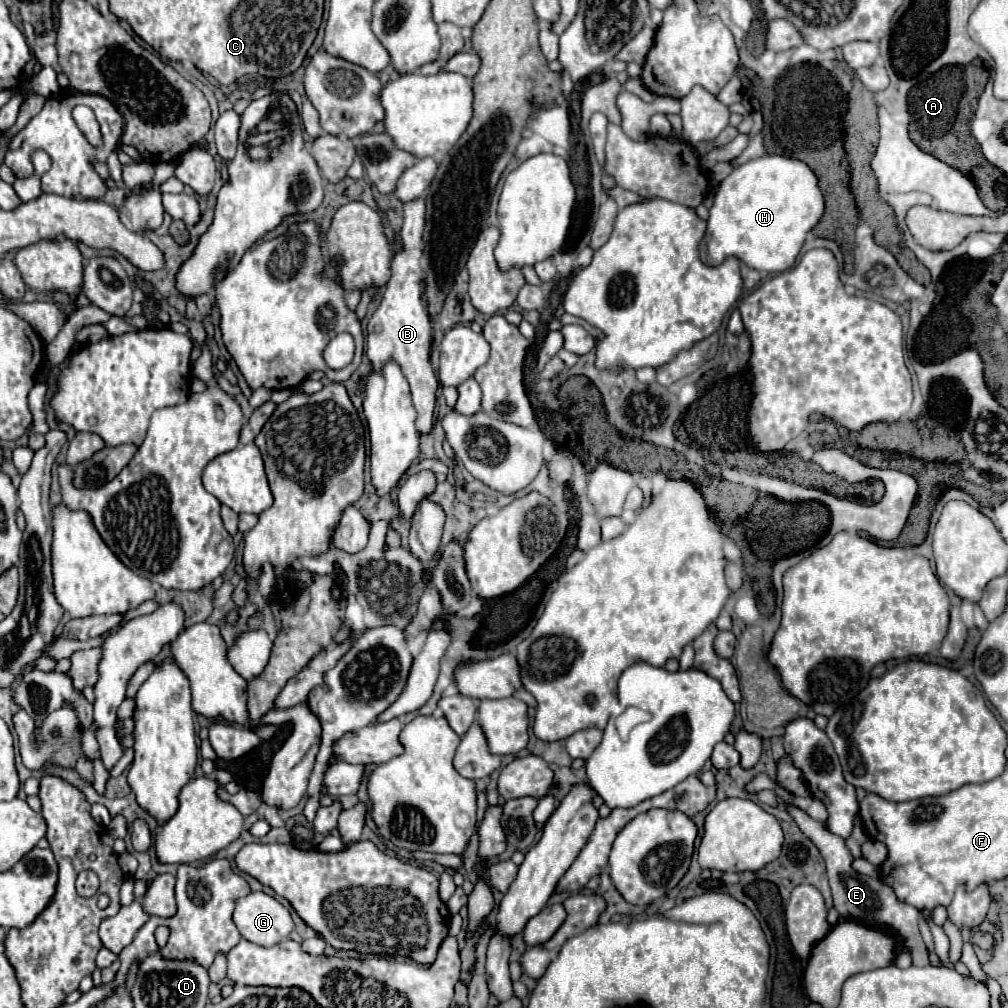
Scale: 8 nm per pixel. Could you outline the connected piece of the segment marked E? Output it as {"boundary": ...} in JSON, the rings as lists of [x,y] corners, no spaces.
{"boundary":[[[788,803],[788,813],[790,817],[796,821],[796,825],[800,827],[800,831],[812,839],[812,843],[820,849],[826,869],[828,869],[828,879],[830,879],[830,889],[834,895],[834,907],[840,911],[842,917],[850,917],[850,919],[858,919],[860,923],[868,925],[868,927],[886,927],[890,931],[896,931],[898,937],[904,941],[906,949],[912,955],[912,963],[914,965],[928,965],[928,951],[926,945],[920,937],[918,931],[918,917],[920,911],[904,901],[900,901],[894,893],[894,889],[890,885],[884,885],[880,879],[872,879],[868,875],[858,873],[852,867],[854,855],[850,853],[850,849],[846,847],[846,841],[842,837],[836,837],[834,833],[828,833],[828,829],[824,829],[822,821],[816,821],[812,817],[808,817],[806,811],[802,811],[798,805]]]}

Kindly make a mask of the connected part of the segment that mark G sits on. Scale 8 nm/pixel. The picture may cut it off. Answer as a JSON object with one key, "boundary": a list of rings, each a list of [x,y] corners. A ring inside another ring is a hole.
{"boundary":[[[250,893],[236,903],[234,923],[240,935],[256,945],[272,947],[294,929],[290,911],[266,893]]]}

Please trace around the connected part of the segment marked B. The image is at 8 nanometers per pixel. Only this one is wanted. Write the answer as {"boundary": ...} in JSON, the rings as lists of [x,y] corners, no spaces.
{"boundary":[[[412,199],[404,203],[404,225],[400,231],[404,249],[394,255],[392,259],[392,277],[386,283],[386,289],[382,293],[380,305],[376,313],[368,321],[368,347],[366,355],[372,361],[374,369],[384,369],[388,361],[396,361],[404,373],[404,377],[410,383],[412,389],[412,401],[418,411],[416,429],[420,435],[432,433],[434,427],[434,407],[436,407],[436,391],[438,391],[438,379],[432,367],[432,341],[434,331],[428,319],[428,311],[422,305],[422,267],[420,267],[420,243],[424,233],[424,221],[426,221],[426,205],[424,199]]]}

